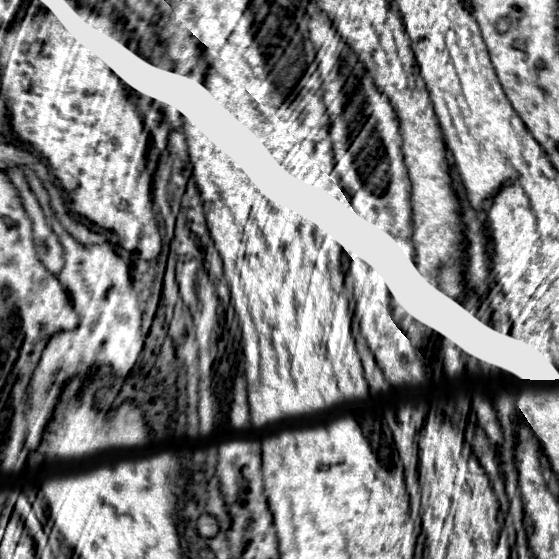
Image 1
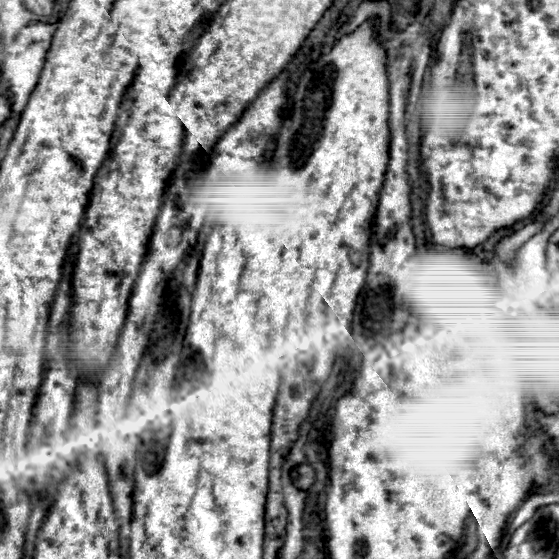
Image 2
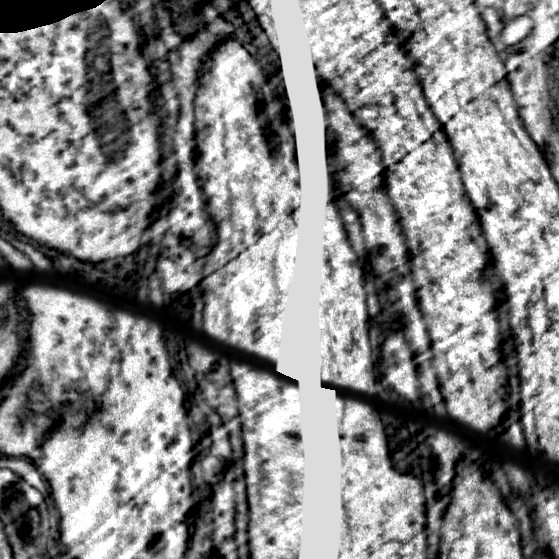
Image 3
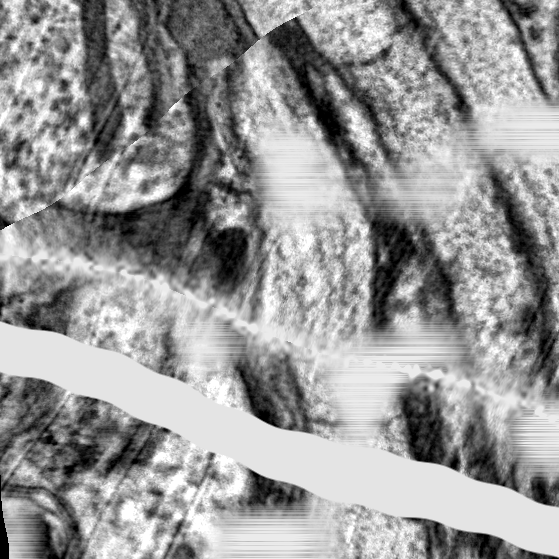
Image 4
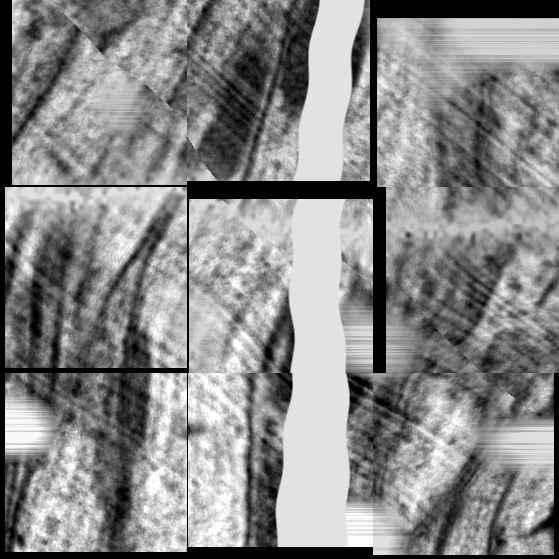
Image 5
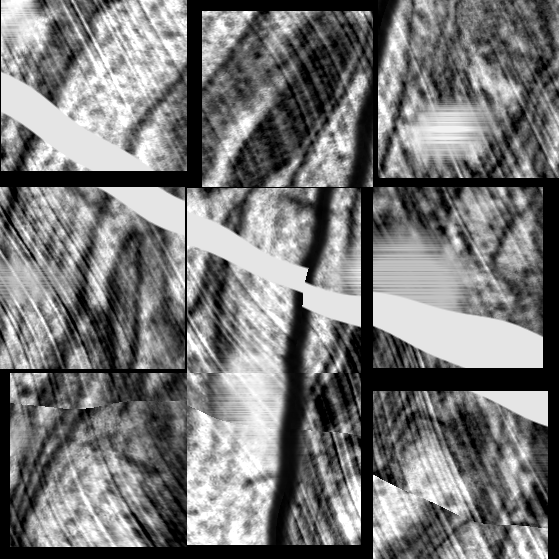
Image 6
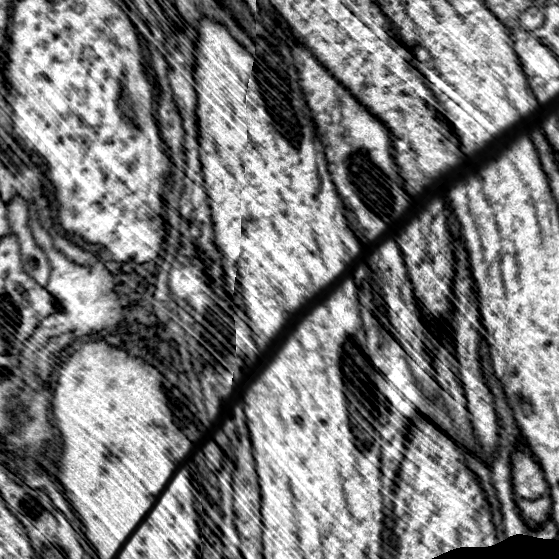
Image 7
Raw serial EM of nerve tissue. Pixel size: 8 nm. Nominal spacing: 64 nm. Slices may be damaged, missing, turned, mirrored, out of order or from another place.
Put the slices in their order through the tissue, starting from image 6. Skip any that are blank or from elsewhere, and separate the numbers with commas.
6, 5, 1, 7, 2, 3, 4

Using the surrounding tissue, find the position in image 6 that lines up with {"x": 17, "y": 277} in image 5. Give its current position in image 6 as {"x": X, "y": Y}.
{"x": 92, "y": 301}

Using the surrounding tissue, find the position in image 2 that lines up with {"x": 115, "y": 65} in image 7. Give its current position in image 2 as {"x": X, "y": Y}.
{"x": 473, "y": 61}

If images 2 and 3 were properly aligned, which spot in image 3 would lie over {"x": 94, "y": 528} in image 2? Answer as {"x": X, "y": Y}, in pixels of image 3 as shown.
{"x": 461, "y": 516}

